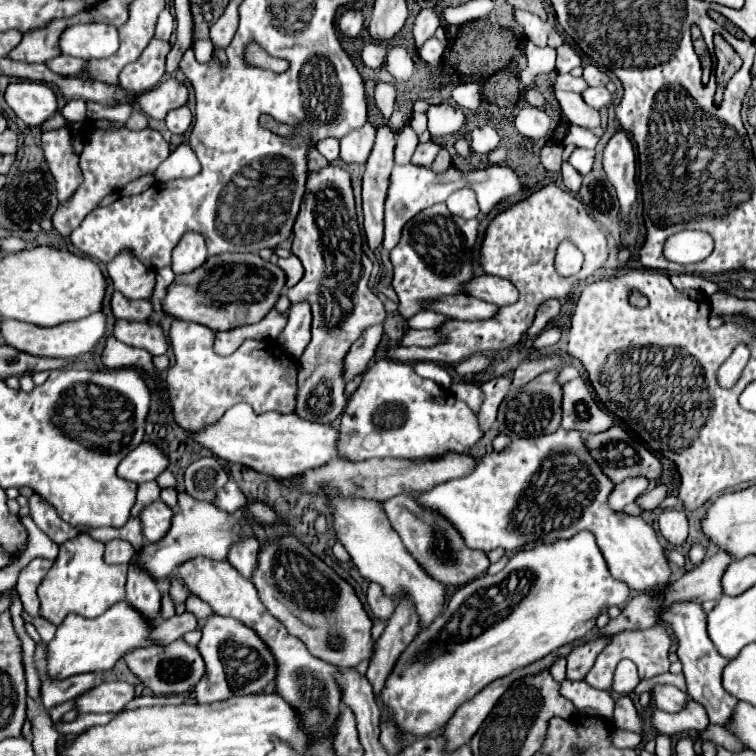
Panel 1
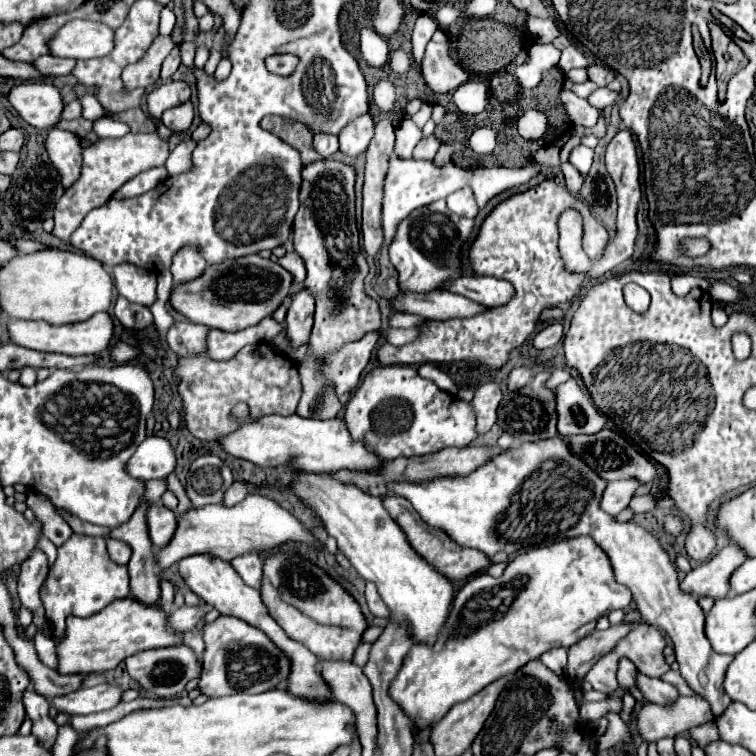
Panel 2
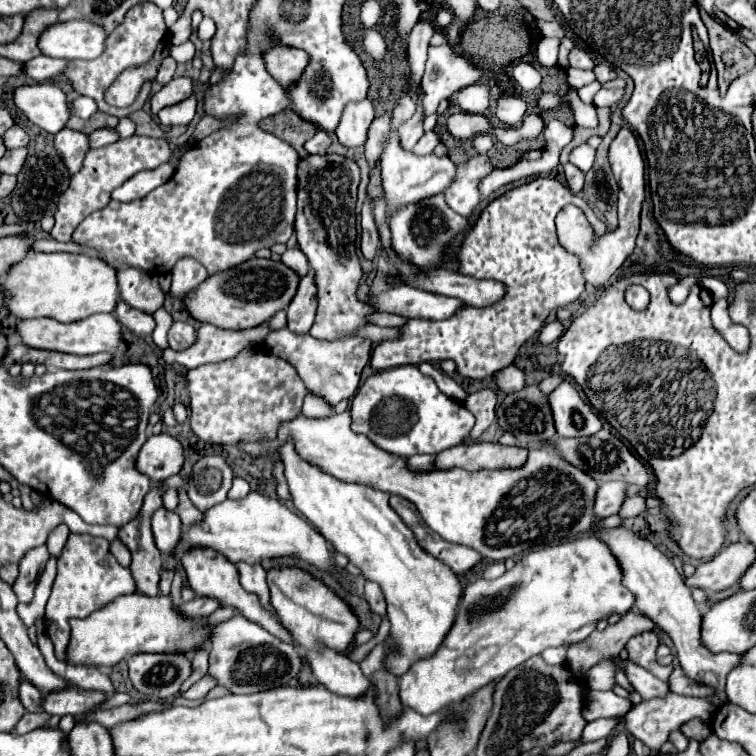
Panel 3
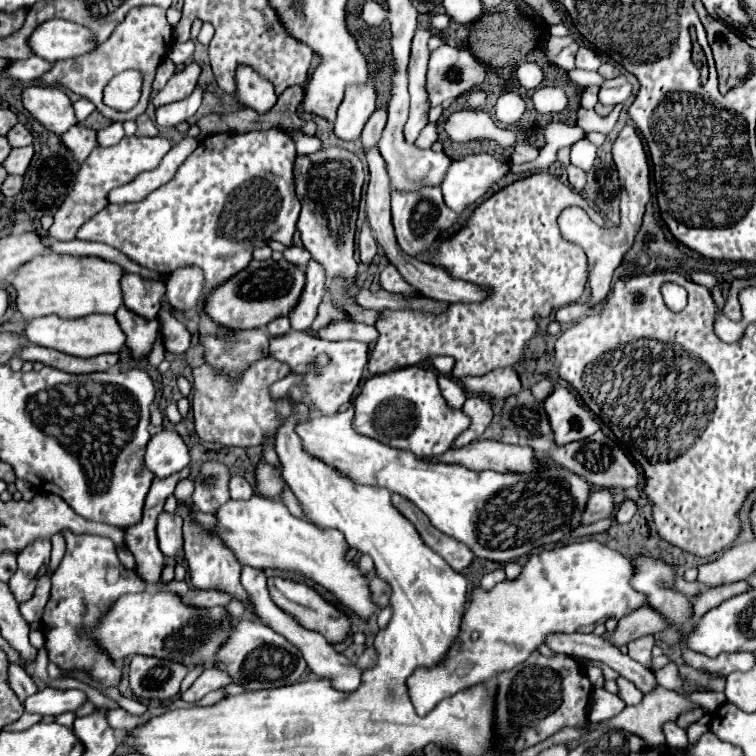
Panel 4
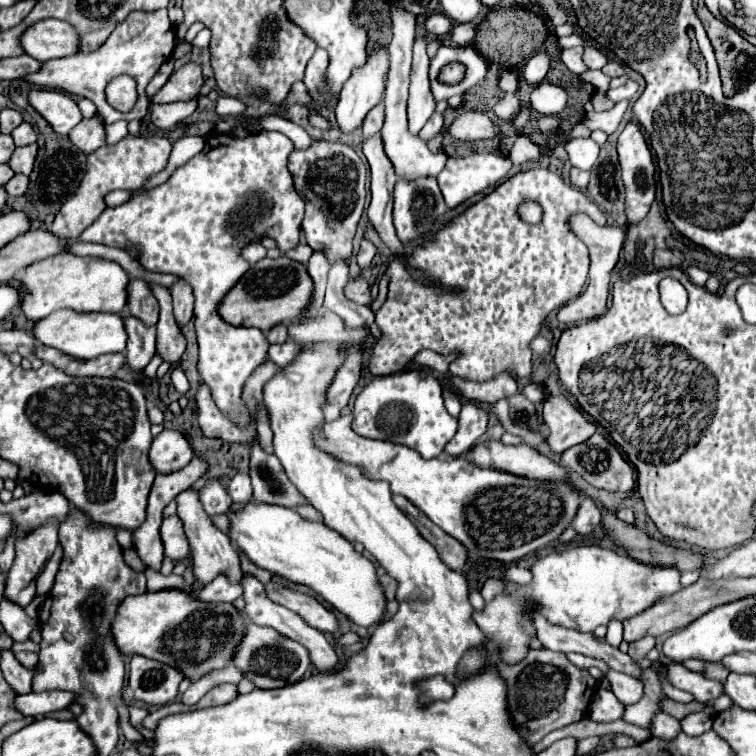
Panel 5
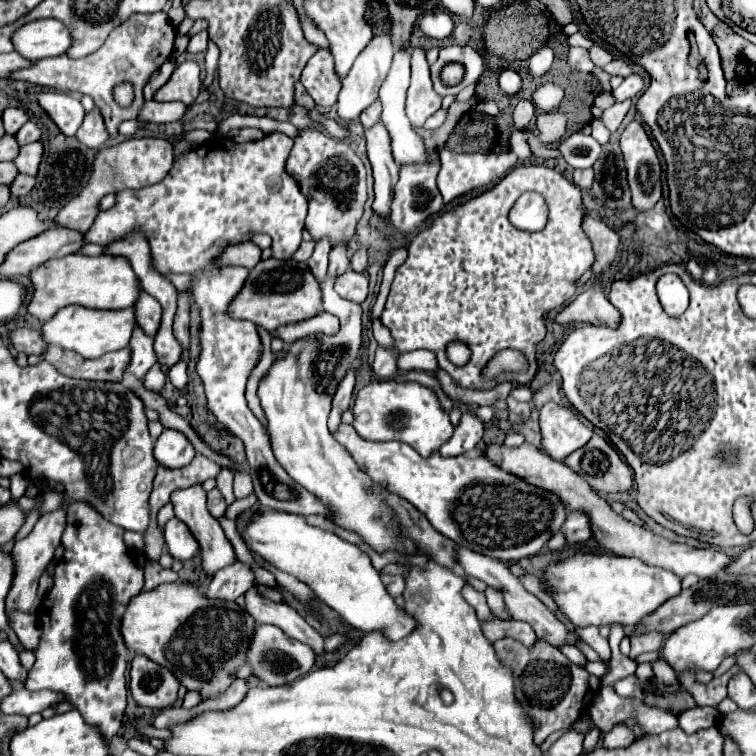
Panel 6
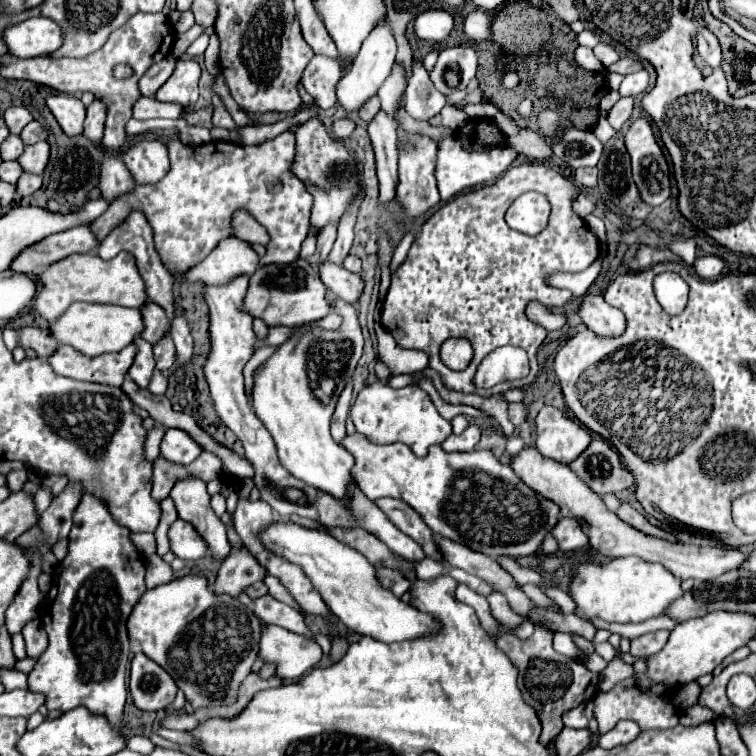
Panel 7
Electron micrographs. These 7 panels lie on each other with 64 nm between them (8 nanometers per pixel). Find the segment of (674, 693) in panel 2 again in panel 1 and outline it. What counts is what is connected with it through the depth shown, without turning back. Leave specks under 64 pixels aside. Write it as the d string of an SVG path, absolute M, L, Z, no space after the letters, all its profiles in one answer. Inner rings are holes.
M656 686L652 690L652 698L654 698L654 704L664 710L664 712L670 712L670 714L676 714L680 710L686 708L688 704L688 694L674 688L674 686Z

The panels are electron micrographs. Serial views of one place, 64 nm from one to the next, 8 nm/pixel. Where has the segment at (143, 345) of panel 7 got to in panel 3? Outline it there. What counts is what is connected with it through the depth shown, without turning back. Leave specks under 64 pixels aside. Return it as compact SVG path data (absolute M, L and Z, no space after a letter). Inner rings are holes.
M124 300L118 302L116 306L116 318L122 326L126 326L128 330L132 330L136 336L144 338L146 334L150 334L154 330L154 318L142 310L136 310L132 306L128 306Z

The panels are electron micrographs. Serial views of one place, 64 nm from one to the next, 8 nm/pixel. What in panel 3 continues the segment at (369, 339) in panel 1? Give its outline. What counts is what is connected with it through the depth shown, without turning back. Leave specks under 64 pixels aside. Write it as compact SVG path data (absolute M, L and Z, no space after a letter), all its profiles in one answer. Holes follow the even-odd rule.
M288 328L274 330L266 346L270 348L272 354L288 360L300 374L300 378L306 384L306 390L324 396L328 404L336 406L344 398L352 398L358 384L360 384L360 372L364 366L370 362L370 350L372 350L372 340L368 338L348 338L348 340L338 340L338 342L324 342L316 340L312 336L296 336Z

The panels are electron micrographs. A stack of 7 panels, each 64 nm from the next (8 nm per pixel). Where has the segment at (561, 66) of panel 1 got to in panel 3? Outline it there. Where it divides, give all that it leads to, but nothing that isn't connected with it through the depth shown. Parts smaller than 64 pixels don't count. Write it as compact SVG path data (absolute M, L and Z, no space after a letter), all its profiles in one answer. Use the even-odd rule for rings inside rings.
M572 48L572 52L568 54L568 66L592 70L592 68L594 68L594 60L590 58L590 54L588 54L586 50L582 50L582 48Z

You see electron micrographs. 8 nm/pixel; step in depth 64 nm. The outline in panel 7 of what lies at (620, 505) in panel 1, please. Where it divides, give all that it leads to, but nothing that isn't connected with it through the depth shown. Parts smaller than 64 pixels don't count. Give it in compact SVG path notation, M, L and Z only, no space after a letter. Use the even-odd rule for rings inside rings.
M560 518L560 524L552 530L552 536L556 536L560 550L576 550L588 544L588 536L582 532L580 520L576 518Z

